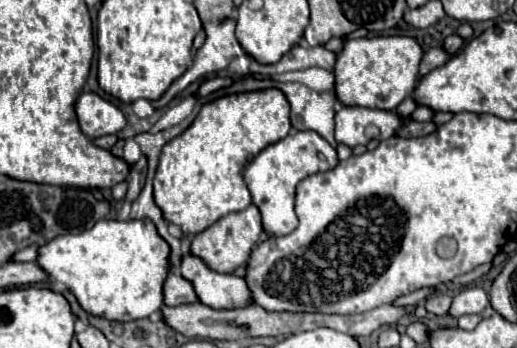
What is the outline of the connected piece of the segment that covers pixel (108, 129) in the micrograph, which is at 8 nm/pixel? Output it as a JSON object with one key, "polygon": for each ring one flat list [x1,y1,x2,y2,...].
{"polygon":[[84,92,76,102,76,114,82,132,88,138,116,134,126,126,124,114,108,100,94,92]]}

